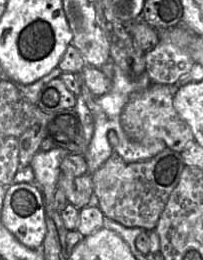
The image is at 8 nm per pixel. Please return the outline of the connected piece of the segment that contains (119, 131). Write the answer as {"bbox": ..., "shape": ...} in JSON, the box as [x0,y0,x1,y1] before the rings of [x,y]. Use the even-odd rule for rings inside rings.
{"bbox":[84,59,166,173],"shape":[[[109,59],[99,67],[111,81],[111,89],[108,93],[99,97],[88,97],[86,104],[90,109],[94,120],[94,133],[84,153],[87,163],[87,173],[95,172],[112,154],[119,155],[125,162],[133,163],[151,159],[166,148],[163,140],[156,140],[150,144],[140,144],[131,141],[120,124],[120,116],[130,96],[135,92],[142,91],[151,85],[151,80],[146,72],[136,79],[131,79],[119,68],[119,66]]]}

